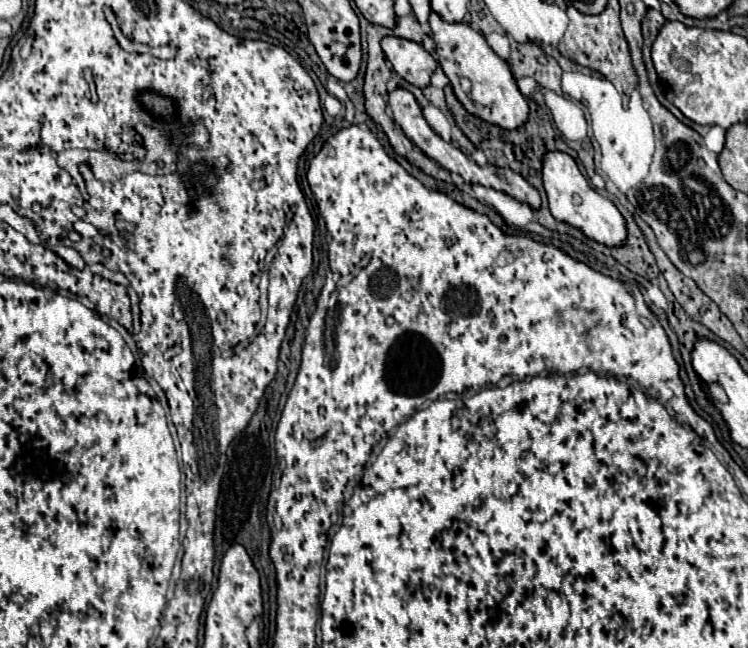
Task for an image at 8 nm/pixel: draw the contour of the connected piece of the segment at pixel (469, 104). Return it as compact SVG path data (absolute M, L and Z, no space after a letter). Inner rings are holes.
M437 13L429 17L431 37L437 43L437 61L449 77L459 103L475 117L499 125L503 129L517 129L529 117L529 105L521 95L515 77L511 75L509 63L503 61L485 41L485 37L465 23L447 23ZM467 77L471 81L471 93L463 93L459 79Z

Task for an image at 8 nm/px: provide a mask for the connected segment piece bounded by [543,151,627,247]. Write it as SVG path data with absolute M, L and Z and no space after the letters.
M545 153L543 157L543 185L549 199L549 209L557 221L563 221L579 231L583 231L589 239L597 243L605 243L609 247L625 247L627 243L627 227L619 209L607 197L599 195L587 179L581 175L577 163L567 153Z

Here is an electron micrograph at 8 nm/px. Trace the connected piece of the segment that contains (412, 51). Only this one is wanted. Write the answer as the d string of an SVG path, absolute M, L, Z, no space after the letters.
M385 37L381 49L399 77L421 89L429 85L437 61L423 49L423 45L399 37Z

